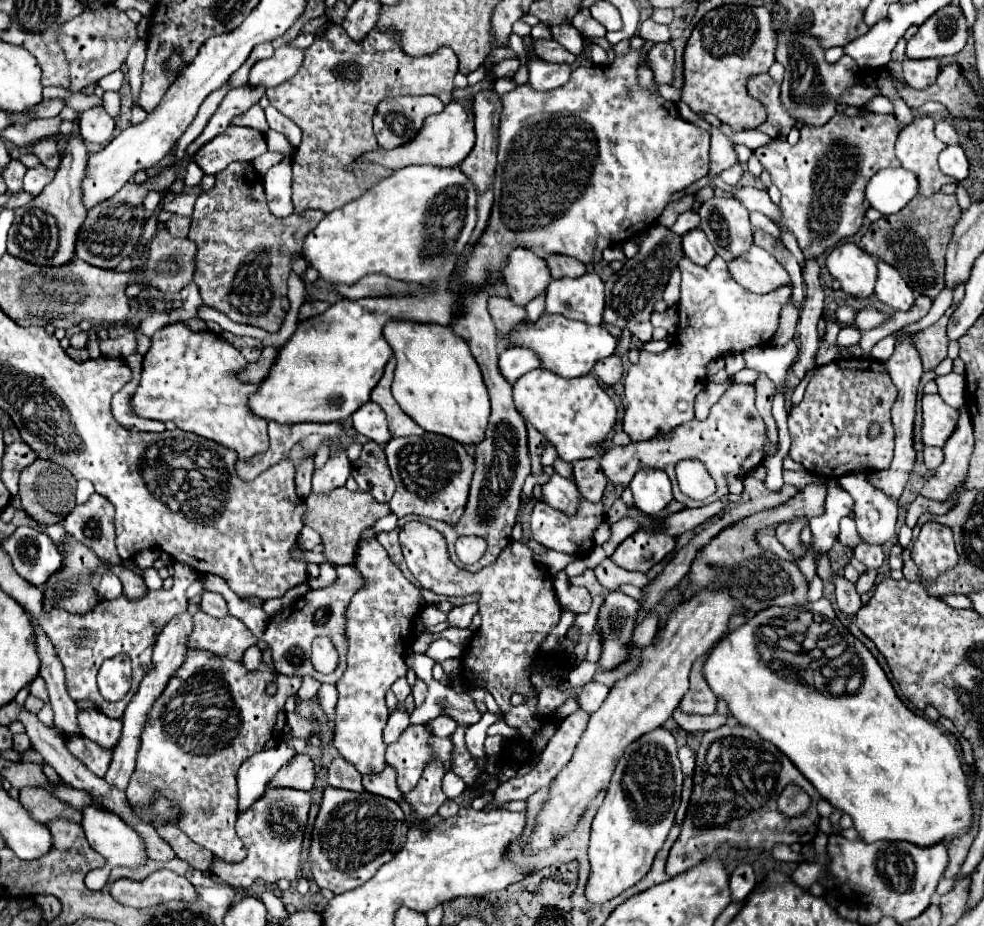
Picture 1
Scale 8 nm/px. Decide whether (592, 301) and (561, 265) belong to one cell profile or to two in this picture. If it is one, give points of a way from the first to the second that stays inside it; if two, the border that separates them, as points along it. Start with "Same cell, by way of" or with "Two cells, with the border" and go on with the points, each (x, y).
Two cells, with the border (552, 280), (562, 280), (563, 277), (580, 277), (586, 273), (586, 270), (588, 268)

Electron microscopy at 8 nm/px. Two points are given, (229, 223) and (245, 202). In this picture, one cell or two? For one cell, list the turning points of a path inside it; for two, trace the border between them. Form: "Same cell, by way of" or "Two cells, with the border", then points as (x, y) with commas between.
Same cell, by way of (239, 212)

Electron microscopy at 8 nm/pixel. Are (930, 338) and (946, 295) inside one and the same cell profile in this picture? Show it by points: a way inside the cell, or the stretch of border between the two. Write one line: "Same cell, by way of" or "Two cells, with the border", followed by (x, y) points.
Two cells, with the border (916, 332), (924, 331), (925, 329), (927, 329), (927, 327), (934, 325), (947, 312), (947, 309), (952, 308)

